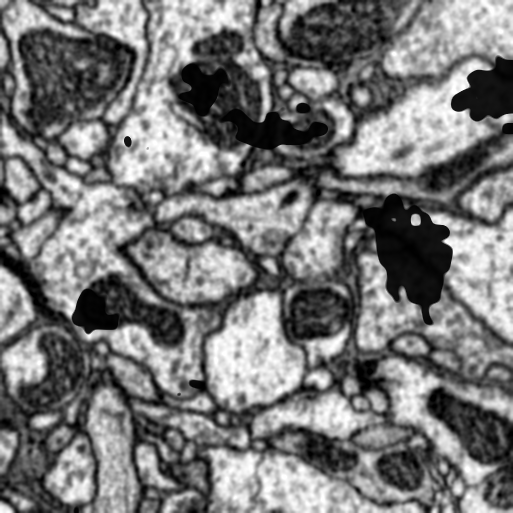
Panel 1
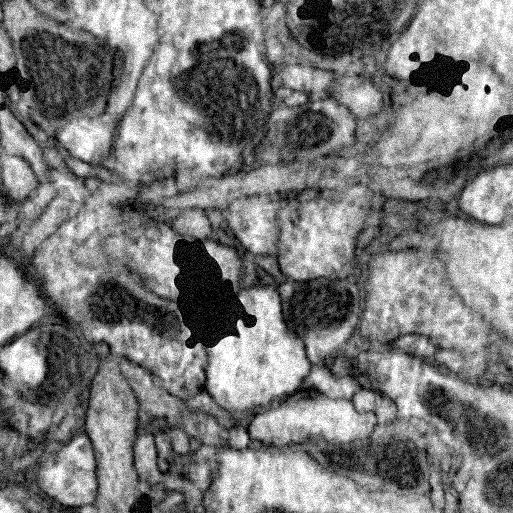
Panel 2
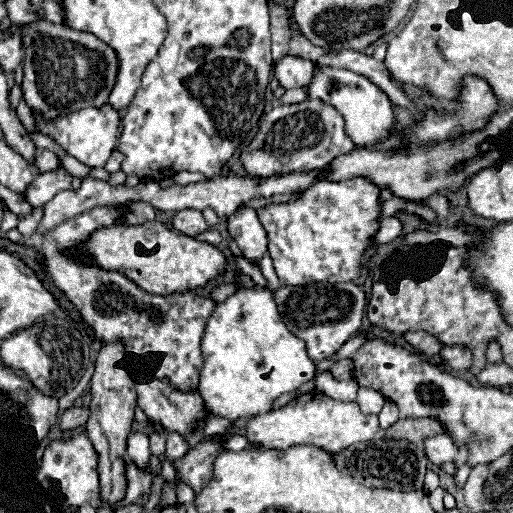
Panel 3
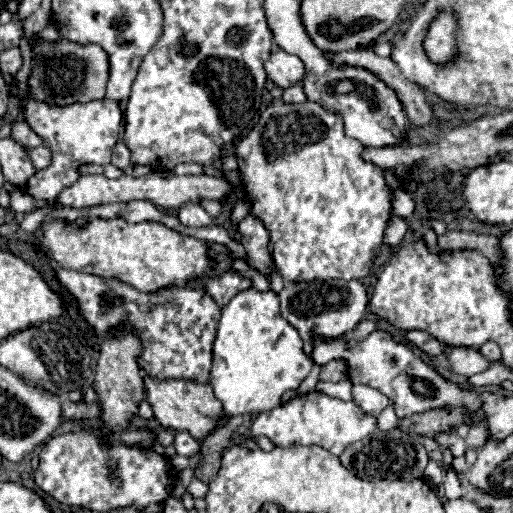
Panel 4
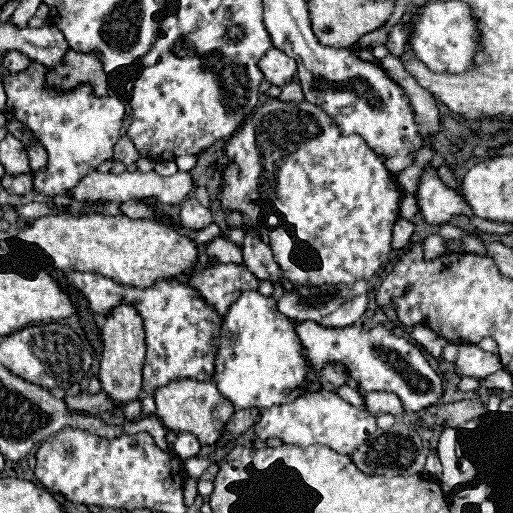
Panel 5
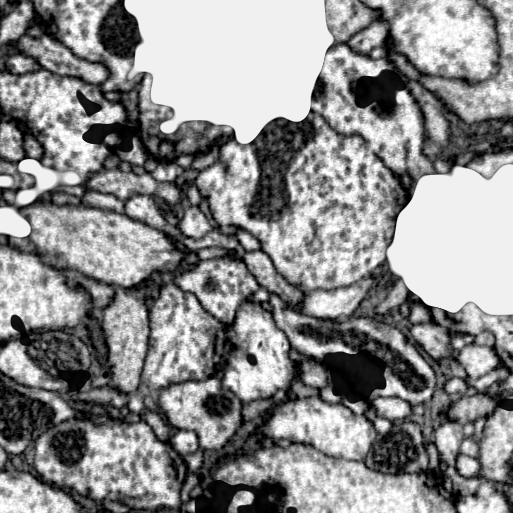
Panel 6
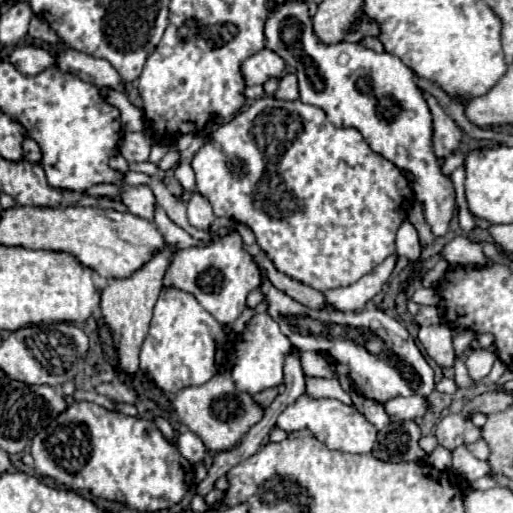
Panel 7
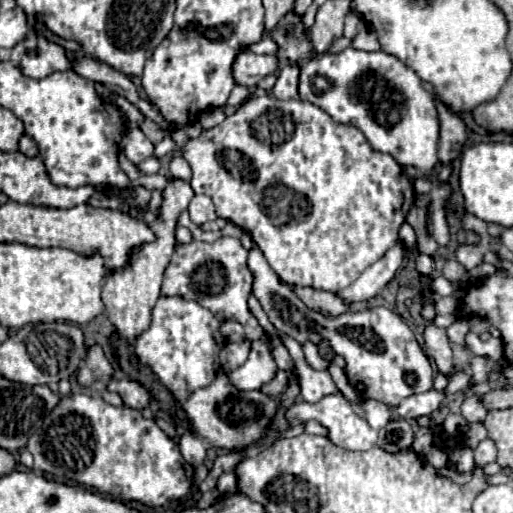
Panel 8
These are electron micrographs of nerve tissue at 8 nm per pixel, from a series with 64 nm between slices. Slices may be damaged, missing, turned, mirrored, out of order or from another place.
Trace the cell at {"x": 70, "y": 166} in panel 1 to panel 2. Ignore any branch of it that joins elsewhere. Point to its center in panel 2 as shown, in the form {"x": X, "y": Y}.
{"x": 82, "y": 170}

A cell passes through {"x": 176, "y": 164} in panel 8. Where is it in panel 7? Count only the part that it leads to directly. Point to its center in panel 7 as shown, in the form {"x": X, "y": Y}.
{"x": 184, "y": 172}

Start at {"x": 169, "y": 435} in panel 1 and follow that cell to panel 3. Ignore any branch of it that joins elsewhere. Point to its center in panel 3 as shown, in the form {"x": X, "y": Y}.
{"x": 176, "y": 447}

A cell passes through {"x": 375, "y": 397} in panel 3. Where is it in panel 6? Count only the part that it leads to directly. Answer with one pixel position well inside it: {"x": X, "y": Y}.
{"x": 390, "y": 407}

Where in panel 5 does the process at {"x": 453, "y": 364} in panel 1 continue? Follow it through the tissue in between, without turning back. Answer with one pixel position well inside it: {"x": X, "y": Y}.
{"x": 472, "y": 362}

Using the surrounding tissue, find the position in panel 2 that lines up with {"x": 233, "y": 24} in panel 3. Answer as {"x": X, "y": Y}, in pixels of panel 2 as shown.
{"x": 229, "y": 24}

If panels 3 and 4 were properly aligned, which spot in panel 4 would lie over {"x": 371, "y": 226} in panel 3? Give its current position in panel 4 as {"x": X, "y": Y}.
{"x": 373, "y": 224}

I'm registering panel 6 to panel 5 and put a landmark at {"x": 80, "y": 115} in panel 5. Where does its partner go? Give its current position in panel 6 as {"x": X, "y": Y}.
{"x": 79, "y": 114}

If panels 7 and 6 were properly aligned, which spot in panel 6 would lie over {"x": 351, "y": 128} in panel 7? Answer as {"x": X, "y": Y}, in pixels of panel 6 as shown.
{"x": 351, "y": 131}

